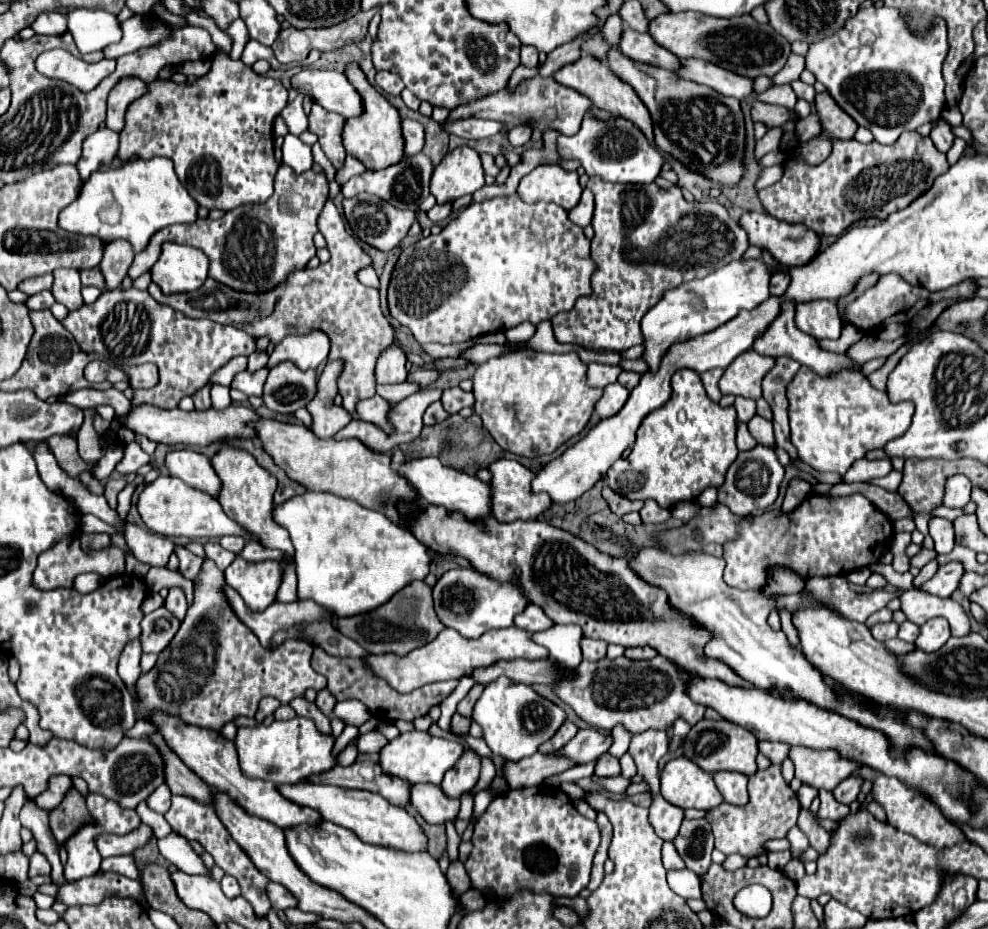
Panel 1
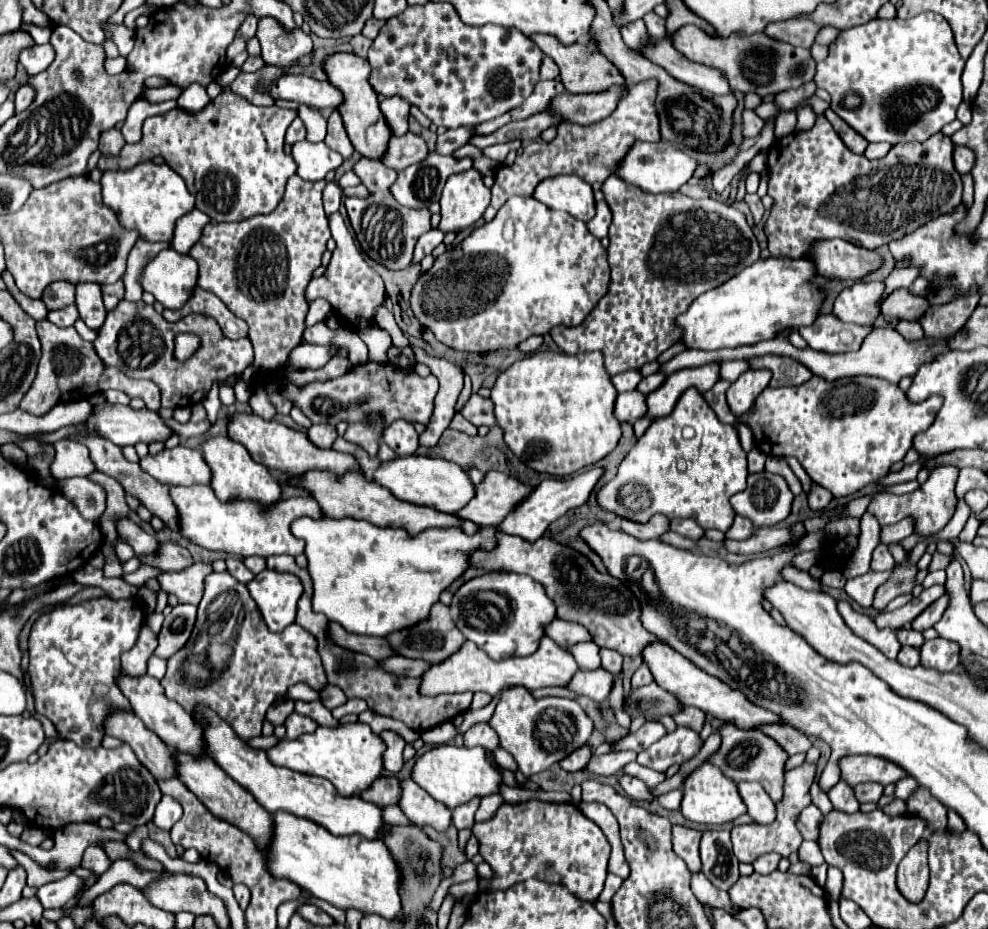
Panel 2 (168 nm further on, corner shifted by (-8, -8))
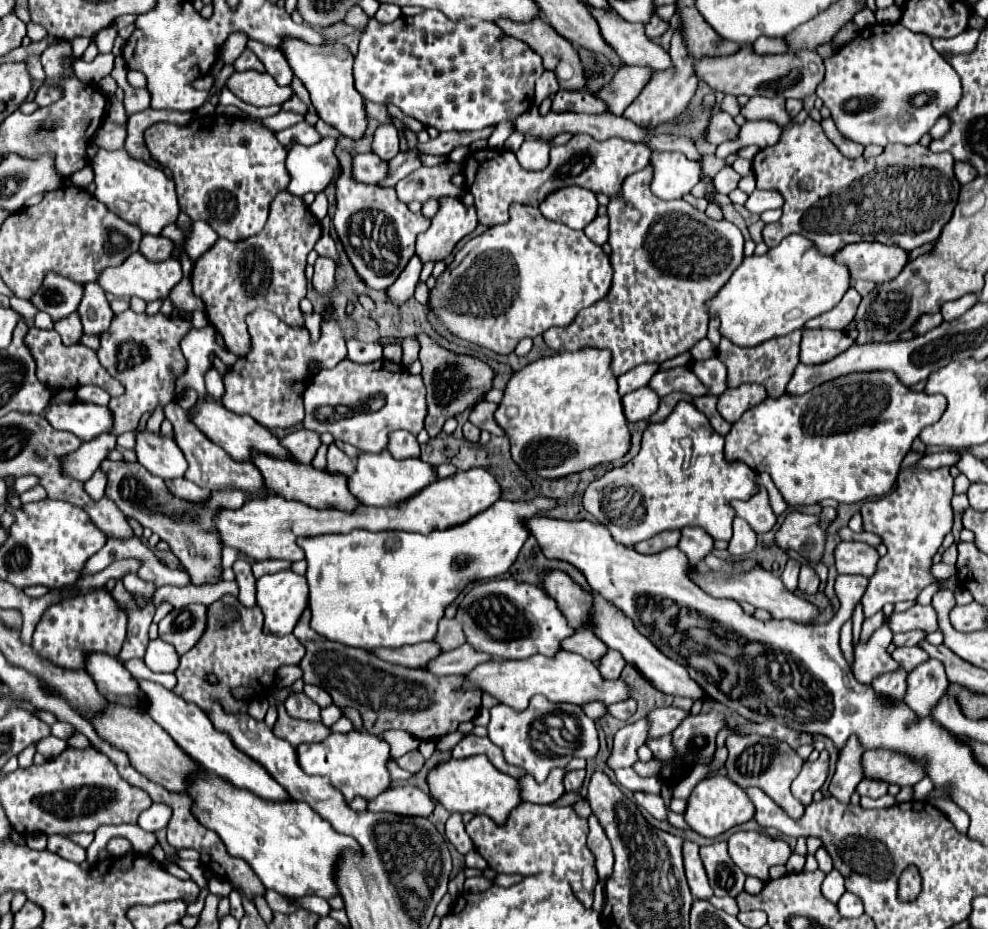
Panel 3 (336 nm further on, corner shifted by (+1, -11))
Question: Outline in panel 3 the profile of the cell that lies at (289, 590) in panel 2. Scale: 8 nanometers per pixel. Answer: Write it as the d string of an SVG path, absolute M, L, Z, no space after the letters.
M278 571L256 581L256 605L264 613L264 631L270 635L292 633L298 617L308 605L306 577Z

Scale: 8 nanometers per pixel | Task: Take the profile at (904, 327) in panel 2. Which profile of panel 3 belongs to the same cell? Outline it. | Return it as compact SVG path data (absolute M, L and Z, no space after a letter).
M940 312L934 313L934 315L930 315L930 313L928 313L928 315L920 315L918 321L916 321L914 327L912 327L912 333L914 333L914 335L922 335L922 333L938 327L942 322L943 317Z

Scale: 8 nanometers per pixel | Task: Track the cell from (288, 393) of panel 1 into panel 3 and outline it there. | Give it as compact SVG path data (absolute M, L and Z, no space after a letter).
M378 359L366 365L340 361L334 369L322 369L310 381L304 393L304 429L332 433L334 439L350 443L368 453L380 453L386 447L388 433L406 429L418 435L426 417L426 387L420 375L412 375L406 367Z

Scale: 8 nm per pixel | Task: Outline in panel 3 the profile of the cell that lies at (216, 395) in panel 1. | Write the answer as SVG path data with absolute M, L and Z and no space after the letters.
M208 369L208 373L206 373L204 379L206 379L206 391L208 391L208 395L212 399L220 401L222 395L224 395L224 383L222 383L222 377L218 375L218 371L216 369Z

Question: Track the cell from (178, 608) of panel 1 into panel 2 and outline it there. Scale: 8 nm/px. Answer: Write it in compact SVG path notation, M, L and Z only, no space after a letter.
M193 564L187 566L187 570L179 572L163 572L157 576L157 582L161 590L167 594L175 594L179 604L199 604L203 596L203 580L207 574L211 574L211 564Z

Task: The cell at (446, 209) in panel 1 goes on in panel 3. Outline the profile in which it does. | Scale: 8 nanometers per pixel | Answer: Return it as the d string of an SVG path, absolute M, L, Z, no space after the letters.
M412 257L410 263L406 265L406 269L400 273L400 277L394 281L394 285L390 285L388 289L388 297L394 303L404 303L408 297L414 295L414 287L420 279L420 271L422 271L422 259L420 257Z

